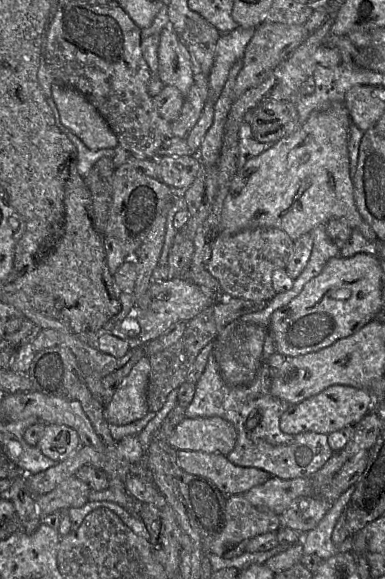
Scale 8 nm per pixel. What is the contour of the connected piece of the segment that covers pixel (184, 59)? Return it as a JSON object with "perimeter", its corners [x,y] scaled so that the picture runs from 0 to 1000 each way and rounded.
{"perimeter":[[[442,45],[416,59],[405,131],[426,147],[457,150],[481,168],[504,143],[491,90]]]}

